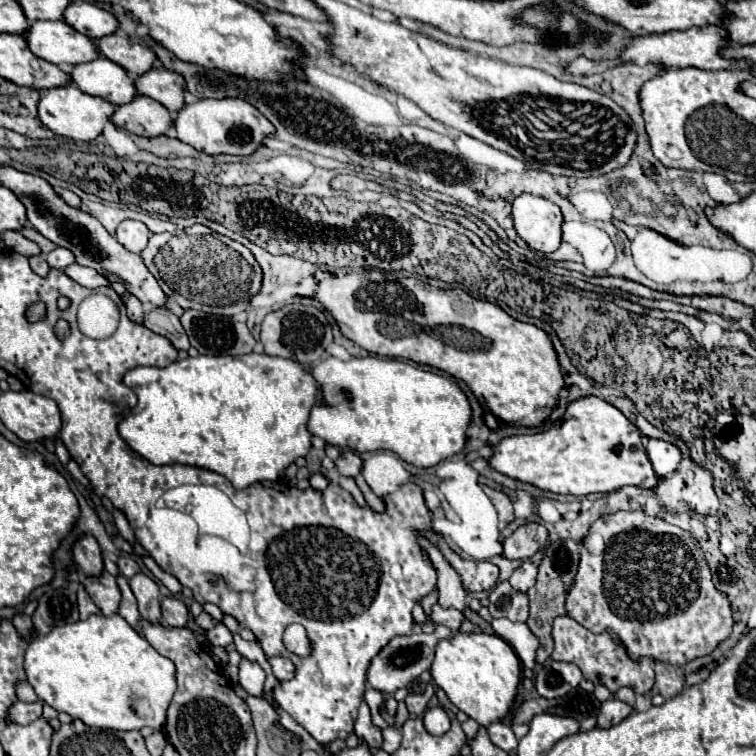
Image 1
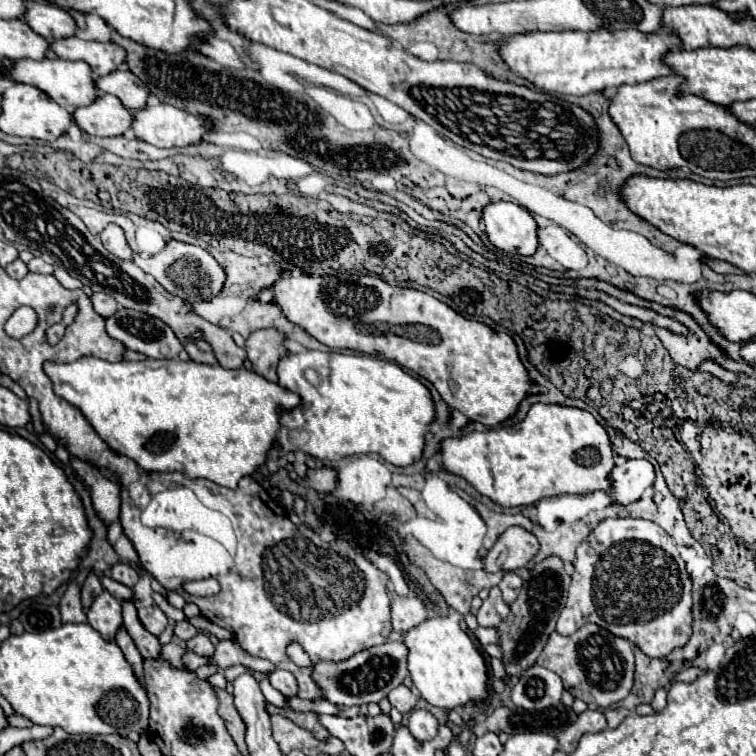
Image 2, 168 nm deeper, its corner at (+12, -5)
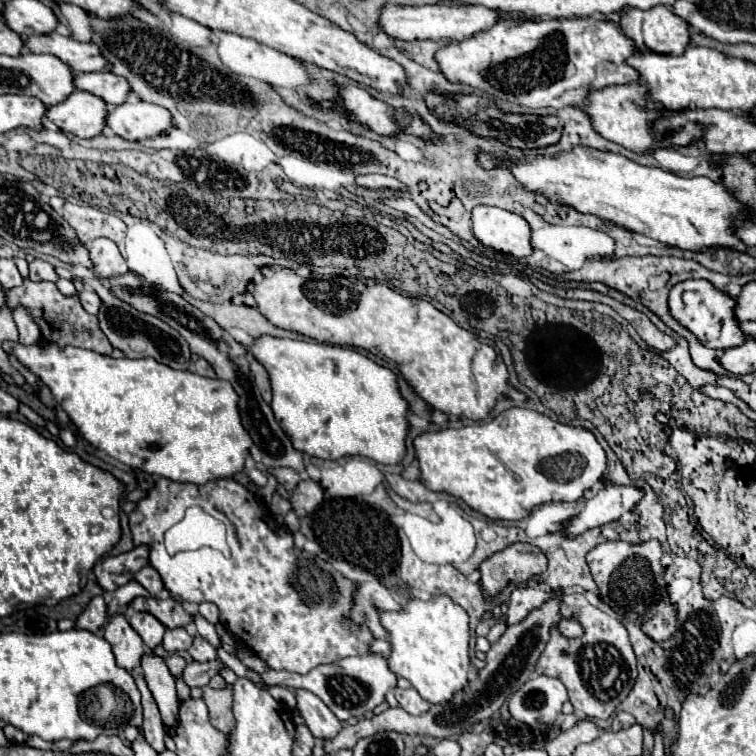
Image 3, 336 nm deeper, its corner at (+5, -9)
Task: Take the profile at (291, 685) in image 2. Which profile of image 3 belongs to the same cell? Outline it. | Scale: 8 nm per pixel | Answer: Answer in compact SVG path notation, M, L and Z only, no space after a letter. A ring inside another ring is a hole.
M295 690L295 692L297 692L299 712L307 722L309 730L313 732L313 736L317 740L335 738L335 734L339 734L341 730L341 722L335 718L335 714L315 694L307 690Z

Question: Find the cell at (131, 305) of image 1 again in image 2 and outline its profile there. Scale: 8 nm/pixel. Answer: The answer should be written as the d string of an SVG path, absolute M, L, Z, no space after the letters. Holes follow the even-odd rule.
M102 292L92 294L92 304L94 304L94 310L104 318L110 318L118 310L118 302L110 294L102 294Z

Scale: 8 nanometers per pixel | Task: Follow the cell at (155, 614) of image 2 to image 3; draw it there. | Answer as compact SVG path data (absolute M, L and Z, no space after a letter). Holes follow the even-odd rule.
M135 612L135 614L129 618L129 624L131 624L131 628L141 636L143 644L145 644L147 648L151 648L151 650L163 640L163 634L165 634L165 630L167 630L155 616L151 616L151 614L147 614L147 612Z

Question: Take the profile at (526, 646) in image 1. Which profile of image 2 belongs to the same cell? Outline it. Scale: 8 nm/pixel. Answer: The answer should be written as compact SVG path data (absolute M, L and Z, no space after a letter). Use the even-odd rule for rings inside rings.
M478 628L476 632L474 632L474 636L478 638L478 642L482 644L482 646L486 646L486 644L498 644L498 640L500 640L500 634L498 634L498 630L496 628Z

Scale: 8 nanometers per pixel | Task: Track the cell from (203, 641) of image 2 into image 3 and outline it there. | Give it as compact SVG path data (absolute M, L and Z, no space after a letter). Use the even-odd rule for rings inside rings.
M195 636L191 648L187 650L195 662L211 662L211 660L217 660L217 650L201 636Z

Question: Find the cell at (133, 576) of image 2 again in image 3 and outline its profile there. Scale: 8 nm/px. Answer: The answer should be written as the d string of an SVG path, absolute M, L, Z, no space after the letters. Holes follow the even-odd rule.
M145 566L143 570L139 570L139 572L135 574L135 580L137 580L143 588L147 588L153 598L165 588L165 586L163 586L163 580L161 580L159 574L157 574L157 570L151 568L151 566Z

